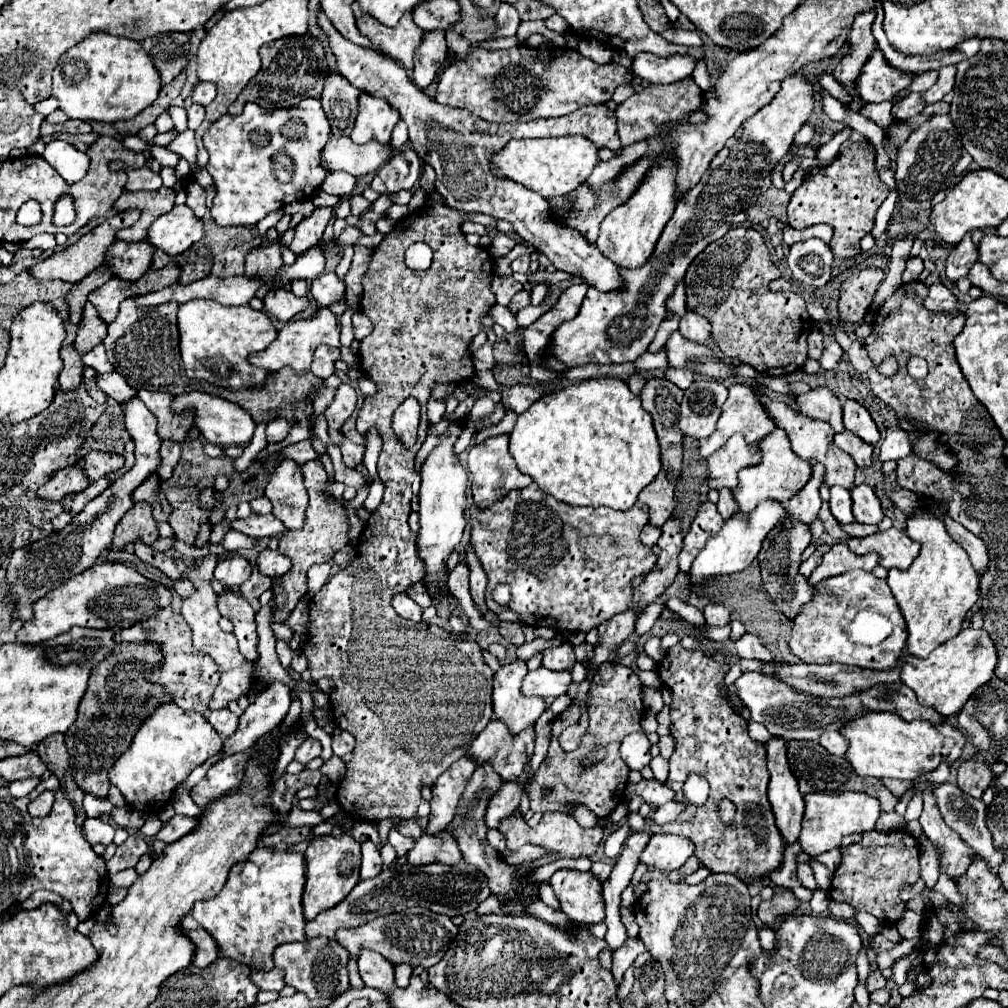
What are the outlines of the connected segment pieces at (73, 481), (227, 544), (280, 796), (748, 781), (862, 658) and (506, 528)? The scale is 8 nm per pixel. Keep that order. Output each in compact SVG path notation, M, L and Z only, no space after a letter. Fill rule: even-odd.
M71 464L67 468L57 470L47 484L39 488L39 496L47 500L63 500L63 496L71 492L81 492L89 486L87 474L83 474L83 468L79 464Z
M229 530L221 542L221 546L227 550L227 552L237 552L237 550L245 550L252 548L256 539L245 536L243 532L237 532L237 530Z
M301 770L299 774L283 774L271 790L271 802L279 812L289 812L291 804L293 804L293 796L299 788L307 786L307 784L319 784L323 778L323 774L319 770Z
M679 644L673 646L667 656L657 664L659 678L665 686L671 688L673 700L671 700L671 736L675 738L675 752L669 758L669 776L667 786L675 790L675 802L683 802L683 782L689 772L697 772L703 778L707 778L711 786L709 800L703 808L687 808L677 816L673 822L665 826L651 826L653 834L679 834L689 838L695 844L695 856L703 866L707 866L711 872L729 872L735 874L745 884L761 882L769 872L779 868L783 864L783 852L785 852L785 838L779 834L779 828L775 826L775 816L767 798L767 784L769 784L769 770L767 770L767 752L765 744L751 740L747 734L747 720L735 714L735 710L719 698L719 690L723 686L723 676L727 674L729 664L719 664L711 656L707 656L703 650L685 650ZM721 798L729 798L737 806L737 830L723 828L719 816L717 816L717 804Z
M865 570L825 578L813 586L813 598L793 620L789 646L807 664L849 664L871 670L889 670L897 664L905 640L907 624L885 580Z
M531 484L523 490L509 490L499 502L495 502L493 506L489 508L483 508L479 510L475 504L471 506L471 544L475 546L475 554L479 554L479 560L483 564L483 570L487 572L487 578L489 578L489 584L487 584L487 594L485 594L485 602L489 606L491 612L503 612L505 608L499 606L493 598L491 598L491 592L495 590L497 584L509 584L511 586L511 602L507 608L519 612L523 616L523 620L527 624L533 624L533 626L549 626L549 624L555 624L551 628L557 628L557 630L571 630L571 632L589 632L591 628L597 628L601 622L605 622L607 618L623 612L629 608L631 604L631 580L639 574L647 574L651 572L651 568L655 566L657 562L657 556L651 552L651 548L647 548L645 544L639 542L639 534L641 530L649 524L649 510L643 502L635 502L635 506L627 512L617 512L617 510L611 510L611 508L575 508L575 506L569 506L569 504L563 504L563 502L557 502L555 498L551 498L549 494L541 492L539 486Z

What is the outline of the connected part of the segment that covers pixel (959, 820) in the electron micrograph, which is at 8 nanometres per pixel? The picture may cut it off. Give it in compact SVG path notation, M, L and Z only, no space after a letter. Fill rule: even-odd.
M939 784L935 786L935 798L937 798L937 804L939 804L939 810L943 814L943 820L955 830L959 832L959 836L965 840L967 846L971 846L977 856L981 856L983 860L987 860L987 864L991 866L991 870L995 870L997 866L1001 866L1007 850L1003 848L995 848L993 846L993 838L991 838L991 832L985 824L985 804L981 798L971 798L969 794L963 794L963 790L959 790L957 784Z

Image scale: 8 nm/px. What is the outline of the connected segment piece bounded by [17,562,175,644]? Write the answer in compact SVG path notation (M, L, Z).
M121 562L95 564L89 570L73 576L59 588L47 592L41 600L35 602L35 620L23 624L17 632L19 644L39 644L51 640L73 626L87 628L129 628L147 618L155 618L161 608L171 606L173 588L147 580L135 568Z

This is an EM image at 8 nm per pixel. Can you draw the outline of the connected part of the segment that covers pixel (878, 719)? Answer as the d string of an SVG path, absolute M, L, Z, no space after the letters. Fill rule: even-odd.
M865 712L859 718L851 720L847 726L843 726L843 730L839 732L849 742L845 756L851 762L853 770L859 776L875 778L915 780L921 774L935 770L943 760L949 764L955 762L965 746L965 734L961 730L955 730L947 722L943 722L937 730L925 720L907 722L893 712Z

